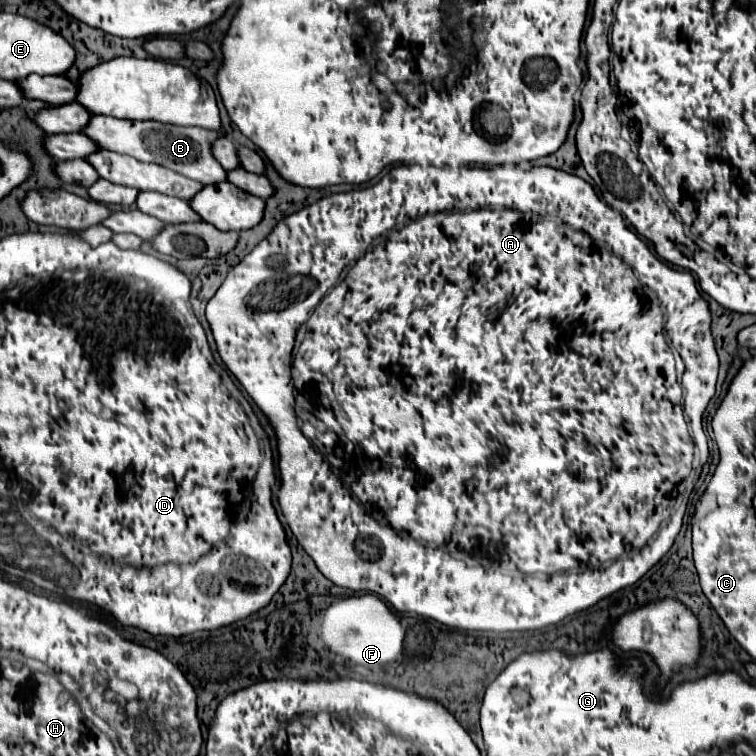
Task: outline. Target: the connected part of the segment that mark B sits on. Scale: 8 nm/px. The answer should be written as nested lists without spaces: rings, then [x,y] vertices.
[[[94,115],[82,133],[90,135],[90,139],[96,139],[96,143],[102,149],[116,151],[116,153],[128,153],[146,163],[158,163],[184,177],[200,181],[204,185],[228,181],[226,169],[220,167],[220,163],[216,163],[212,155],[214,141],[226,137],[224,127],[220,131],[208,131],[200,127],[164,125],[158,121],[126,121],[126,119],[106,117],[106,115]]]

